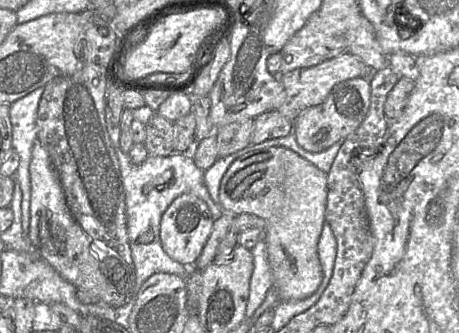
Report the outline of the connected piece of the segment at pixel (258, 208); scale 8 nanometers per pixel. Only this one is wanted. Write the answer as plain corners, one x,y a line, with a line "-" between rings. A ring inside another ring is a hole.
284,147
242,155
221,180
219,205
224,212
251,214
266,222
267,258
279,300
306,299
322,282
318,241
325,222
326,202
327,174

